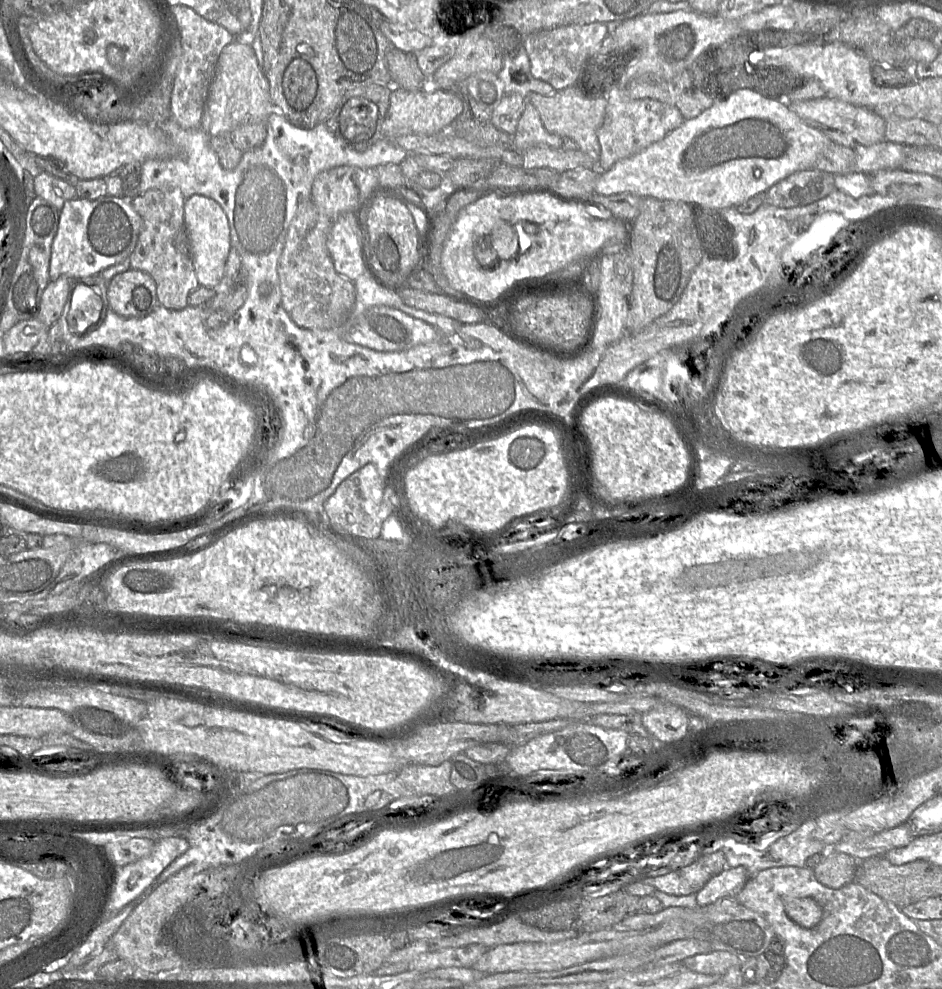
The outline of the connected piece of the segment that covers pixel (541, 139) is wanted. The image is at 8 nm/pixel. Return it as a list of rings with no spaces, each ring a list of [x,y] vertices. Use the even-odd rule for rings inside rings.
[[[526,101],[517,131],[513,136],[513,146],[526,149],[537,144],[545,144],[552,148],[563,147],[562,138],[545,128],[535,106]]]

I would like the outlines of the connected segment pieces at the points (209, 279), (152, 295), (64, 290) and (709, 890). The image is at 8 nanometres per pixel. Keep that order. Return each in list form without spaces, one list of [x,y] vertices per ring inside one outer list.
[[[193,195],[185,199],[184,223],[199,284],[210,288],[218,287],[224,278],[227,258],[232,247],[226,213],[215,200],[203,195]]]
[[[132,268],[109,281],[107,298],[112,311],[123,317],[144,317],[161,305],[155,280],[148,273]]]
[[[78,279],[50,281],[43,291],[36,319],[47,327],[59,320],[71,291],[72,280]]]
[[[743,866],[727,867],[722,873],[711,875],[709,881],[696,892],[698,906],[705,907],[720,898],[736,896],[749,879],[750,874]]]

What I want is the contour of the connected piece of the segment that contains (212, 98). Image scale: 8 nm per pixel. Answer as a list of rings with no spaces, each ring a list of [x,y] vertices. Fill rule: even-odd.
[[[235,38],[223,48],[219,56],[206,98],[200,128],[209,136],[228,135],[241,124],[266,121],[273,111],[276,110],[271,102],[269,82],[253,48]]]

